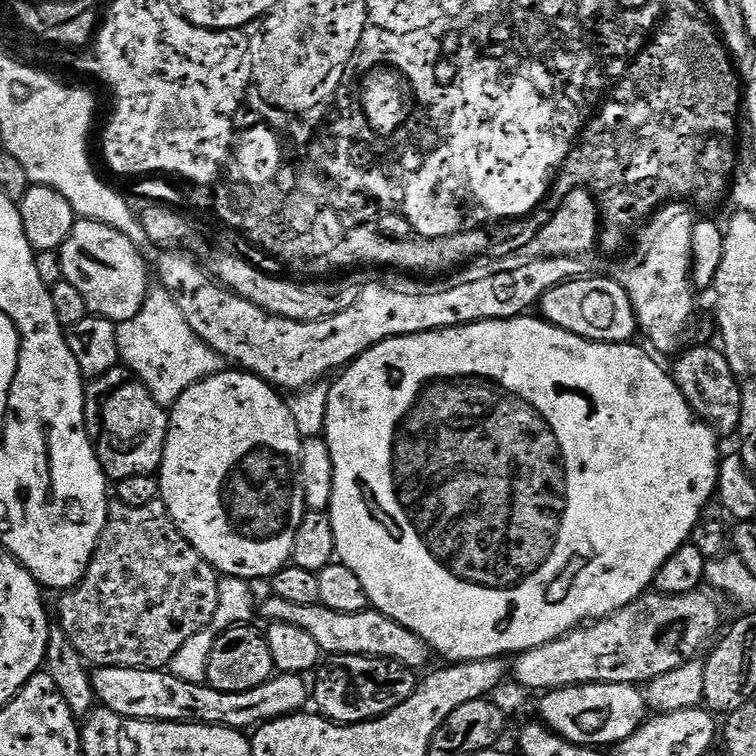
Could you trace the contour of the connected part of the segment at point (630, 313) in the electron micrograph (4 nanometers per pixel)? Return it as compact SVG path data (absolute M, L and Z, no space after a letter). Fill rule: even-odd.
M585 274L578 280L567 280L540 299L538 312L548 323L599 344L626 344L638 332L636 308L628 296L627 287L604 276Z

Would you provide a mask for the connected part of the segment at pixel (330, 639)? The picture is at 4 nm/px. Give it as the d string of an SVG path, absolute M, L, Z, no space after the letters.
M274 595L267 597L268 601L261 603L259 615L265 616L265 621L277 624L286 622L290 626L302 626L306 634L311 634L314 642L318 642L321 653L328 656L377 656L383 660L396 660L410 669L427 669L430 649L426 641L416 632L411 632L406 626L394 622L388 616L383 616L375 610L365 610L354 614L342 614L338 610L330 610L322 603L314 606L298 606L294 602L286 602L286 598Z

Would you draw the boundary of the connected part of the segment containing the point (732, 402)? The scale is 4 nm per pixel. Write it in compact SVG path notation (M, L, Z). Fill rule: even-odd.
M700 344L697 348L687 347L675 357L670 375L678 390L686 398L688 408L696 411L697 421L709 424L713 432L721 437L739 433L742 414L741 381L730 370L730 362L719 347L707 348Z

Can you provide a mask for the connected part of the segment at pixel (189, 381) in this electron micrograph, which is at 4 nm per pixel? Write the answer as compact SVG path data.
M153 287L142 310L138 310L134 318L119 324L116 333L123 367L130 369L132 375L143 382L159 404L175 404L186 390L190 390L190 386L207 376L216 376L222 370L222 357L206 346L194 330L190 330L190 322L182 318L178 302L170 298L165 288Z

